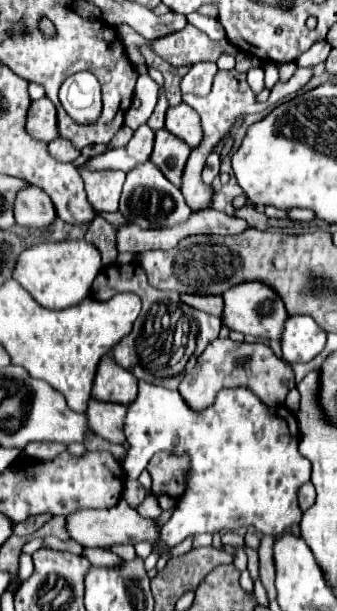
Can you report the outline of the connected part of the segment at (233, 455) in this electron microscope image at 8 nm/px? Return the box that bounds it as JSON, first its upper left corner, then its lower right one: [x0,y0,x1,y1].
[123,382,311,548]

